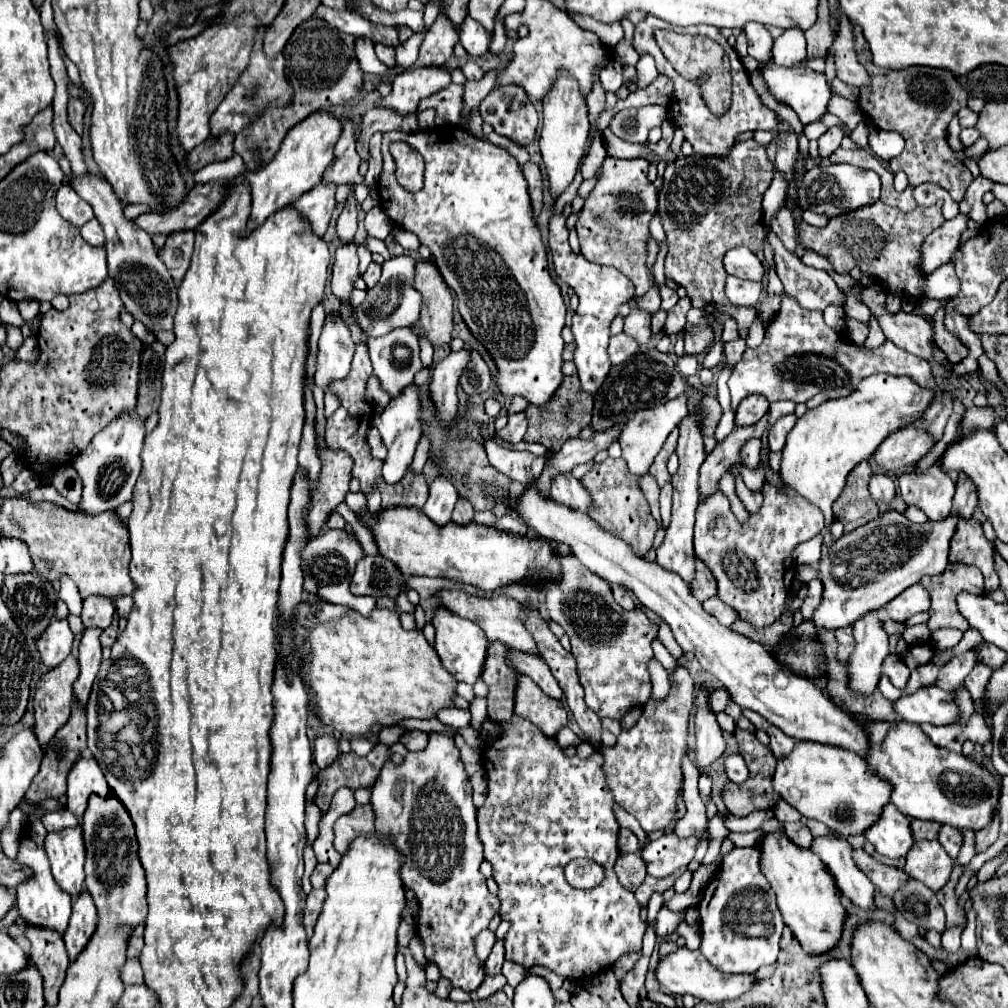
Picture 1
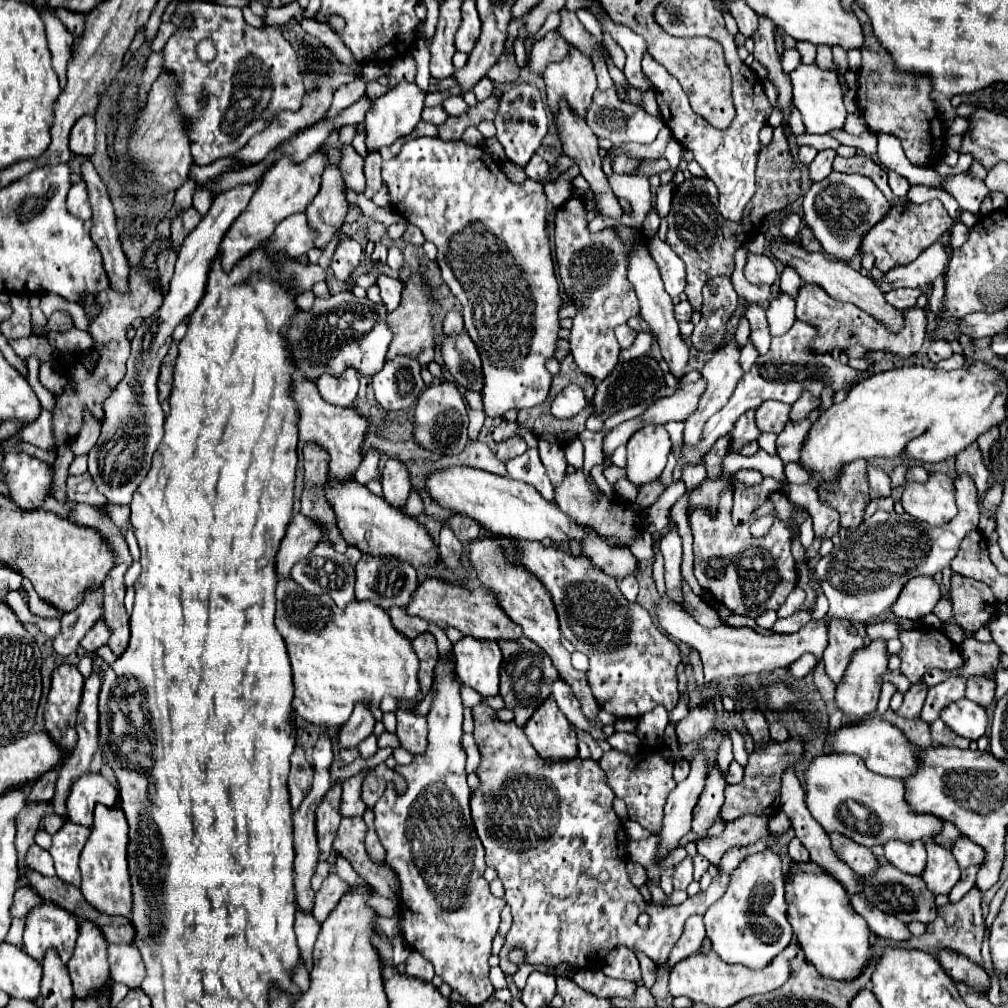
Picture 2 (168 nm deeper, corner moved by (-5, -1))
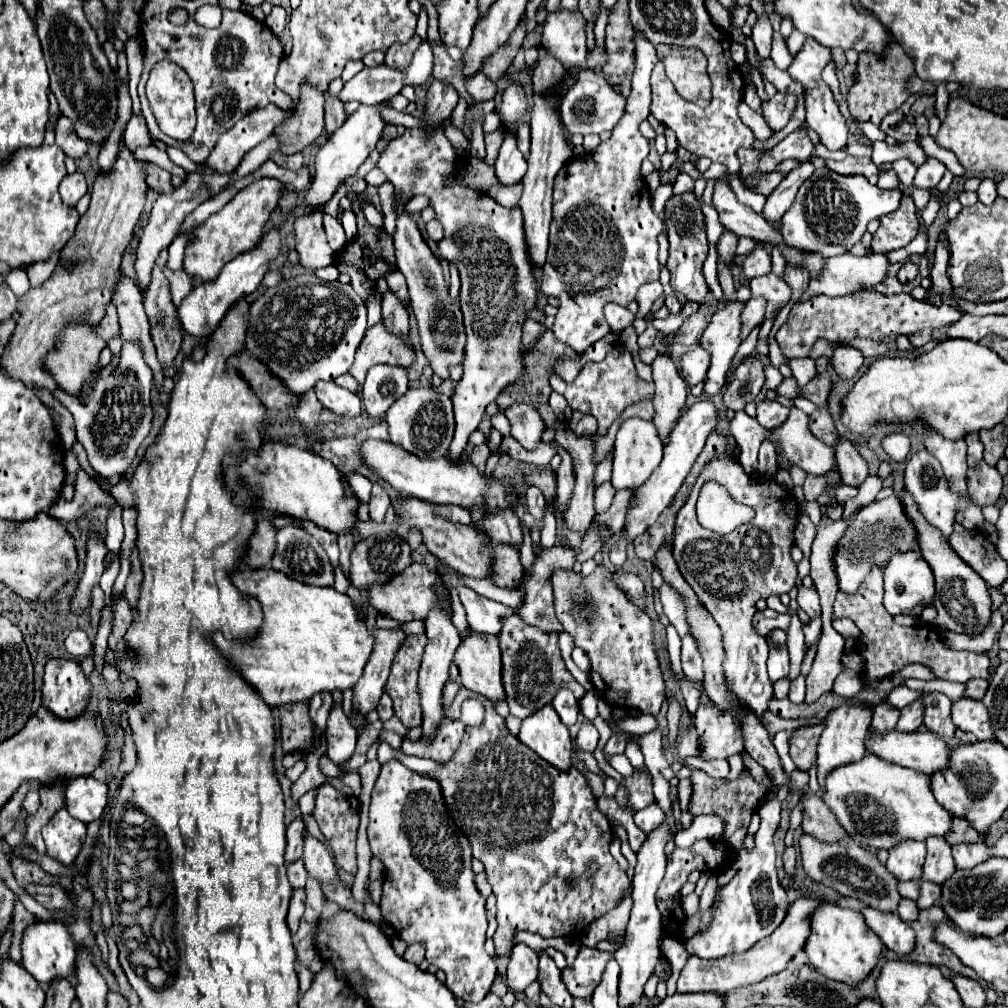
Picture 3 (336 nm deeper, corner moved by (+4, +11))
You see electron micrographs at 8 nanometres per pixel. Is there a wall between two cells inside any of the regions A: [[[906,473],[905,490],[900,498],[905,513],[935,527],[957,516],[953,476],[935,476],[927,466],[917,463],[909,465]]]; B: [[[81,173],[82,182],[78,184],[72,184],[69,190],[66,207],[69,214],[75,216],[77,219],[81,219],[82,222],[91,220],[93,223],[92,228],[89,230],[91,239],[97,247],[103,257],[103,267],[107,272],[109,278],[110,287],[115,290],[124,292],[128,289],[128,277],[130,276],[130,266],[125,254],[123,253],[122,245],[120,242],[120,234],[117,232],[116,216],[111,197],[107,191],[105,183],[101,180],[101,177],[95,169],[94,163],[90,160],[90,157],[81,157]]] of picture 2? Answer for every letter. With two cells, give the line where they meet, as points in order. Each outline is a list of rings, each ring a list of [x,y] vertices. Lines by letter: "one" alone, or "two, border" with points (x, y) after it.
A: two, border (931, 471), (925, 481), (907, 481)
B: two, border (81, 182), (84, 184), (91, 208), (90, 219)

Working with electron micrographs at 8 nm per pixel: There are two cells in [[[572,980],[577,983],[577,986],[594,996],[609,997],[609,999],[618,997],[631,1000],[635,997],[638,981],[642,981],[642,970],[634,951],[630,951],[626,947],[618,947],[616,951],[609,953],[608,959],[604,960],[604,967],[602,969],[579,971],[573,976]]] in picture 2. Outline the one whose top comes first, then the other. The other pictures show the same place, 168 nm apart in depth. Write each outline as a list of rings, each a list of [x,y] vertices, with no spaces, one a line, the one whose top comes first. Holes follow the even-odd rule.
[[[618,947],[616,951],[611,951],[608,959],[604,960],[602,972],[608,978],[621,979],[625,981],[642,981],[642,970],[639,959],[634,951],[626,947]]]
[[[602,969],[579,971],[573,976],[577,986],[597,997],[618,997],[631,1000],[635,997],[638,983],[621,979],[608,978]]]

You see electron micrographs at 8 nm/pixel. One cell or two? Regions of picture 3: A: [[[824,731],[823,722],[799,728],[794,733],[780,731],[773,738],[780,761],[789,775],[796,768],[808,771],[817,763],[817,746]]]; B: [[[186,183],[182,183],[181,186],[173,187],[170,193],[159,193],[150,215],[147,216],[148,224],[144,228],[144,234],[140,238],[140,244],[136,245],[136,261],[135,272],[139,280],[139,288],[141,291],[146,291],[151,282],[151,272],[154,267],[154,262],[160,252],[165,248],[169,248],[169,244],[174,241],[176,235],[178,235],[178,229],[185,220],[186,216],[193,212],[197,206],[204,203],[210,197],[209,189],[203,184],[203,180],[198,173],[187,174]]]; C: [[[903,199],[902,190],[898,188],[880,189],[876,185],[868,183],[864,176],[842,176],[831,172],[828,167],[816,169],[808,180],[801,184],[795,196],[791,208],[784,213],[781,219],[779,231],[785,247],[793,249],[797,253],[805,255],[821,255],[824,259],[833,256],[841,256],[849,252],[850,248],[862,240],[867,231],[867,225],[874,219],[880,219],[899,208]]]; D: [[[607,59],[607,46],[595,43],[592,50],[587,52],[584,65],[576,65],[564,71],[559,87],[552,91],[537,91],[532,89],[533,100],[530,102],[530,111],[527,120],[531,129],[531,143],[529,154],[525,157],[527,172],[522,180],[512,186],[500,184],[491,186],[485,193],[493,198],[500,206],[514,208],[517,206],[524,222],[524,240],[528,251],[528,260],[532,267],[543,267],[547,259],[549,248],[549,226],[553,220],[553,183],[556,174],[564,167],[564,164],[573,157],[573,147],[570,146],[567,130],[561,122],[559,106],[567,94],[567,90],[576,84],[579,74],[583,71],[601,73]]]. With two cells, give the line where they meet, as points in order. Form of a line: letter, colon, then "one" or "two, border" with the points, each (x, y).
A: two, border (790, 734), (788, 737), (788, 755), (797, 767)
B: one
C: one
D: two, border (521, 180), (523, 188), (517, 200), (517, 205)

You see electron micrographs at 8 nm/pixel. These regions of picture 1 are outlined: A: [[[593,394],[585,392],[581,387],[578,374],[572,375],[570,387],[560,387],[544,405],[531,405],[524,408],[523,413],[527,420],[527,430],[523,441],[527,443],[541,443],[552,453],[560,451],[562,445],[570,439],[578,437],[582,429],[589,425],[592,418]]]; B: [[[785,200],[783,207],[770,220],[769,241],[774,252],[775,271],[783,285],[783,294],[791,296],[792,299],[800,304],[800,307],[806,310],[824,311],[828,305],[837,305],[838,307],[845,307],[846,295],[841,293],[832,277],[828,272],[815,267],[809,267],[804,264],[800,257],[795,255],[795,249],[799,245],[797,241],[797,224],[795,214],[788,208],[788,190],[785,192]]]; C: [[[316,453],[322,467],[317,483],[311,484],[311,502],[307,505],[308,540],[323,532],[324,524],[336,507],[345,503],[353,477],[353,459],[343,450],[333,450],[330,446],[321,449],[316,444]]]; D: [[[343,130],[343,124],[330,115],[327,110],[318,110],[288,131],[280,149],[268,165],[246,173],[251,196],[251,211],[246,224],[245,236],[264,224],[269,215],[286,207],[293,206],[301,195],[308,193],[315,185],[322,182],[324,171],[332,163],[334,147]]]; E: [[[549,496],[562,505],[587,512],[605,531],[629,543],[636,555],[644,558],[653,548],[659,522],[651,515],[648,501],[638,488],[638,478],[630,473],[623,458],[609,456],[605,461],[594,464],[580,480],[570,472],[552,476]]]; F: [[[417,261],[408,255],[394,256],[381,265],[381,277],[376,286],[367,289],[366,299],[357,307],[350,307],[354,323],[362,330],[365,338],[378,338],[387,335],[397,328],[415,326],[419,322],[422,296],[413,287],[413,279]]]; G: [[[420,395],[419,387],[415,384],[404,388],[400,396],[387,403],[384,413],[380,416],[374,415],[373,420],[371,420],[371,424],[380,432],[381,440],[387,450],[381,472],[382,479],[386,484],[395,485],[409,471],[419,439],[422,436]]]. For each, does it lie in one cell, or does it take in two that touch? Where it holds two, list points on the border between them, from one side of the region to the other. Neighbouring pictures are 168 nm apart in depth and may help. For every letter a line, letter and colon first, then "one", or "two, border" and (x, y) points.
A: one
B: two, border (770, 231), (781, 242), (794, 253)
C: one
D: one
E: two, border (579, 481), (589, 496), (590, 507), (587, 512)
F: one
G: one

